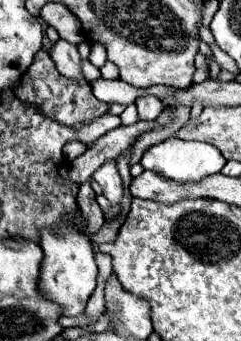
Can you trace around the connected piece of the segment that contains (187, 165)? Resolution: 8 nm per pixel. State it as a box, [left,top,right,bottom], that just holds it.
[141,137,225,181]

